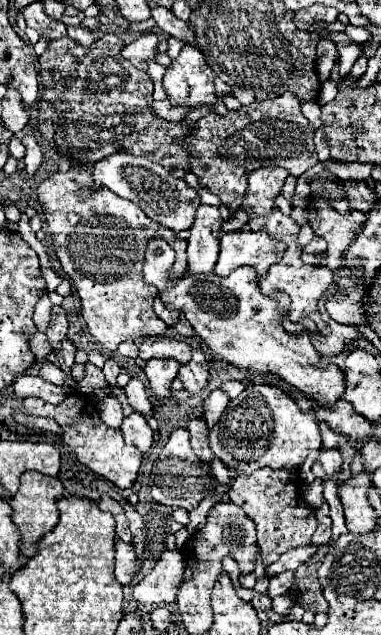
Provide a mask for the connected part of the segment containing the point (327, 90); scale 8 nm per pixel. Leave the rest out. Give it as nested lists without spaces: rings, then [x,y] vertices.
[[[331,79],[326,80],[321,86],[321,91],[317,99],[318,104],[323,106],[332,101],[336,97],[338,91],[339,88],[336,82]]]

